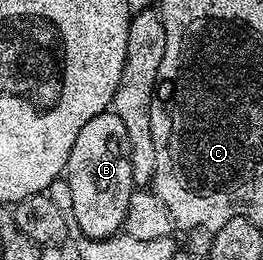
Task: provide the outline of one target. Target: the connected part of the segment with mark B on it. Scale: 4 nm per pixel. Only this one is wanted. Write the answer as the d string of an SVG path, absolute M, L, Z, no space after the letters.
M108 108L98 118L89 120L77 140L73 140L73 152L69 152L65 177L69 184L69 196L73 200L70 217L79 225L84 239L110 238L123 229L125 208L129 208L129 196L135 186L131 175L131 149L125 124Z

